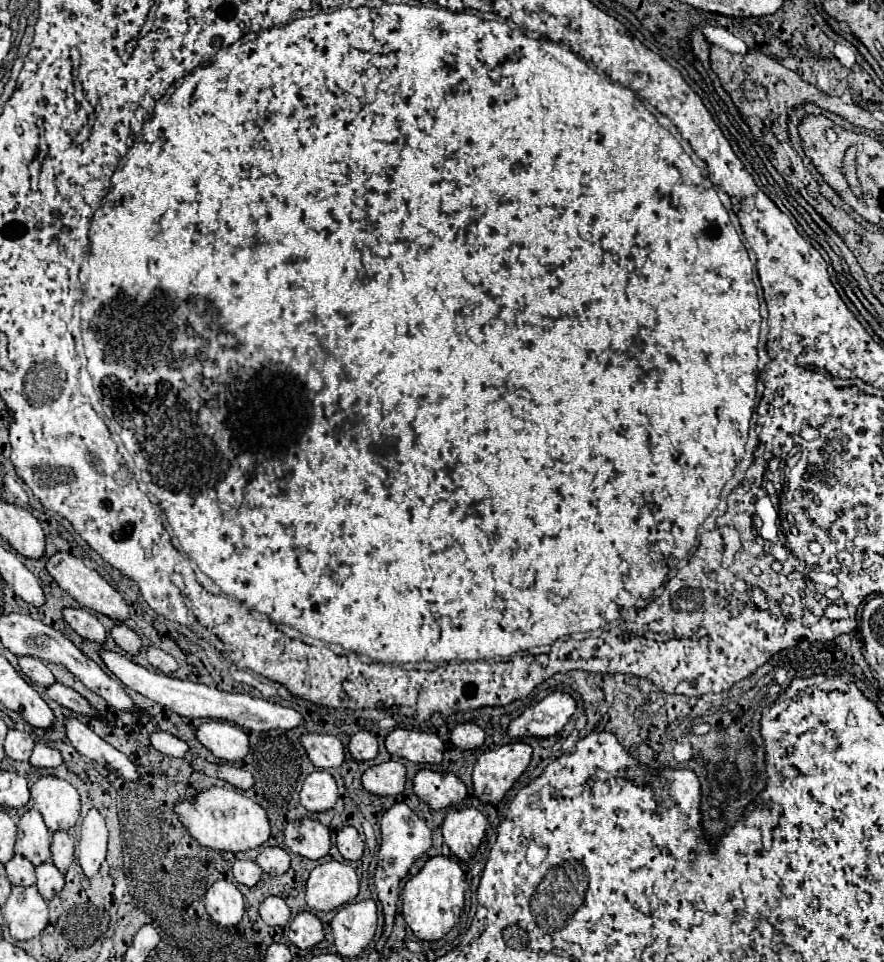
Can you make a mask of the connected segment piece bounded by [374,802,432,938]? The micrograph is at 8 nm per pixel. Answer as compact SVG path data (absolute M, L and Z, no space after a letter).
M404 802L394 804L382 816L380 826L382 826L382 844L378 852L378 868L374 874L374 882L376 882L378 900L384 910L384 938L386 938L388 930L392 930L396 916L396 904L400 898L400 880L408 874L414 860L418 860L432 846L432 838L430 838L430 828L424 824L424 820L420 820Z

